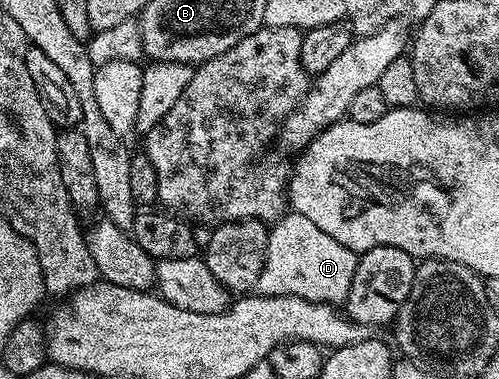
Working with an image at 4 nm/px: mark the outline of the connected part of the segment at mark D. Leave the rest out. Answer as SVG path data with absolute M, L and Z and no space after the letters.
M295 212L284 214L270 228L264 267L256 292L267 297L299 297L325 304L342 304L354 279L358 254L320 230L311 219Z

